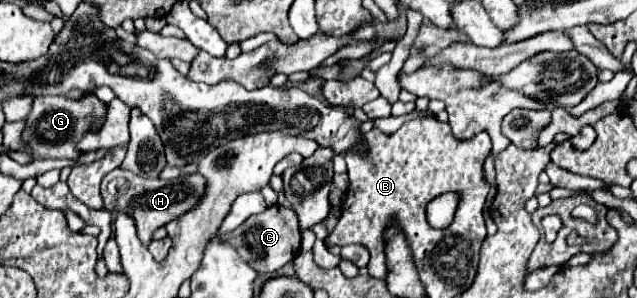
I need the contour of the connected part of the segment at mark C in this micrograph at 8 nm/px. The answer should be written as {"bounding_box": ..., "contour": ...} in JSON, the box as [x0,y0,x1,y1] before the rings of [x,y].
{"bounding_box":[223,205,301,273],"contour":[[[281,205],[267,207],[261,215],[253,215],[241,227],[223,235],[223,241],[237,249],[237,253],[259,273],[275,273],[285,267],[297,253],[301,245],[301,229],[297,215]]]}

